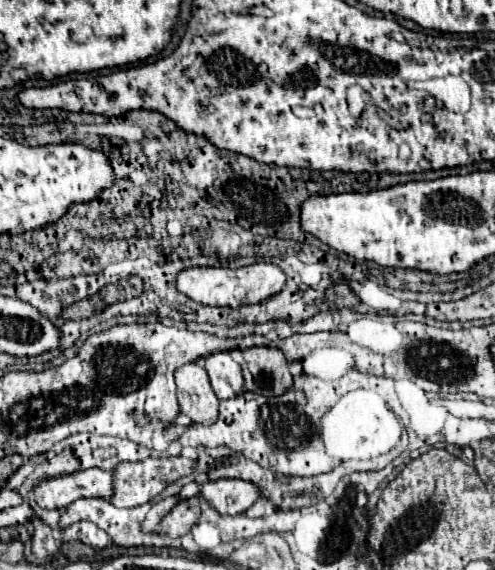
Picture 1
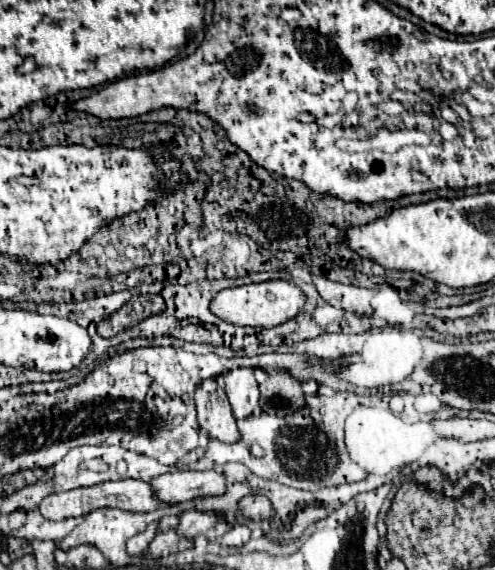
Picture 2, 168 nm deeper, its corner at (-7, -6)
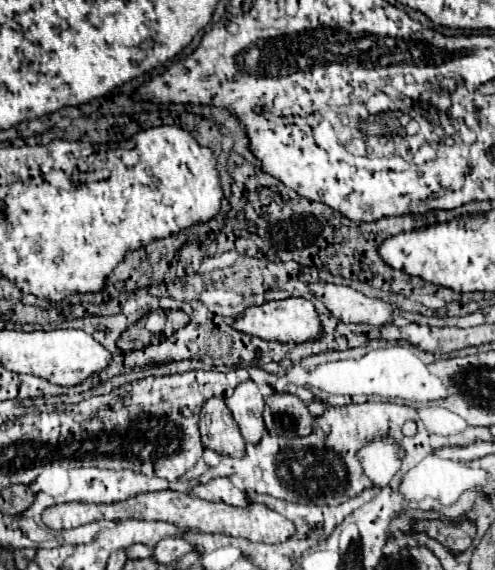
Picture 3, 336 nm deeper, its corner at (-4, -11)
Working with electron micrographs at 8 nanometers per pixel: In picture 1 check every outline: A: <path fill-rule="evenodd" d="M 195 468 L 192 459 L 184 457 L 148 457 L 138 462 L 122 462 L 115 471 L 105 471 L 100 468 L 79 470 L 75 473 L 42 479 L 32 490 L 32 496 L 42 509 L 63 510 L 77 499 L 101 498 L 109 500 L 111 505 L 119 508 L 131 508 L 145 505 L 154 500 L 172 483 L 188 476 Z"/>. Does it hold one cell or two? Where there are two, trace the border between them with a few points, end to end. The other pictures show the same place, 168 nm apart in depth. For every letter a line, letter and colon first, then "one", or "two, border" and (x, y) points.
A: two, border (113, 472), (113, 493), (109, 500)

